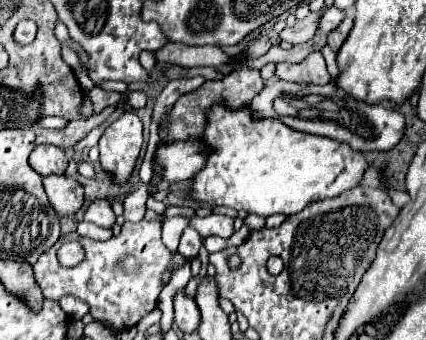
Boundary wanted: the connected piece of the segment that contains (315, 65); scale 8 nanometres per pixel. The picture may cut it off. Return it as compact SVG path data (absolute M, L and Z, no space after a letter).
M312 52L298 64L278 64L276 76L282 80L300 82L300 84L326 84L328 82L326 62L320 52Z

